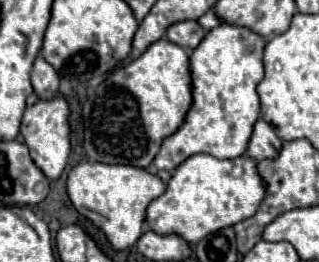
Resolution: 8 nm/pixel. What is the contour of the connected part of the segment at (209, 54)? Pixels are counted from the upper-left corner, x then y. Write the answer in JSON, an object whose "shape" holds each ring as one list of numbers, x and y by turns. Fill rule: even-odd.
{"shape":[[219,24,209,30,203,42,191,54,193,106,183,126,165,138,153,164,159,170,175,172,177,166,193,154,211,154,215,158,237,158,245,154,253,124,259,118,259,96,255,92,263,78,263,48,267,38,235,24]]}

